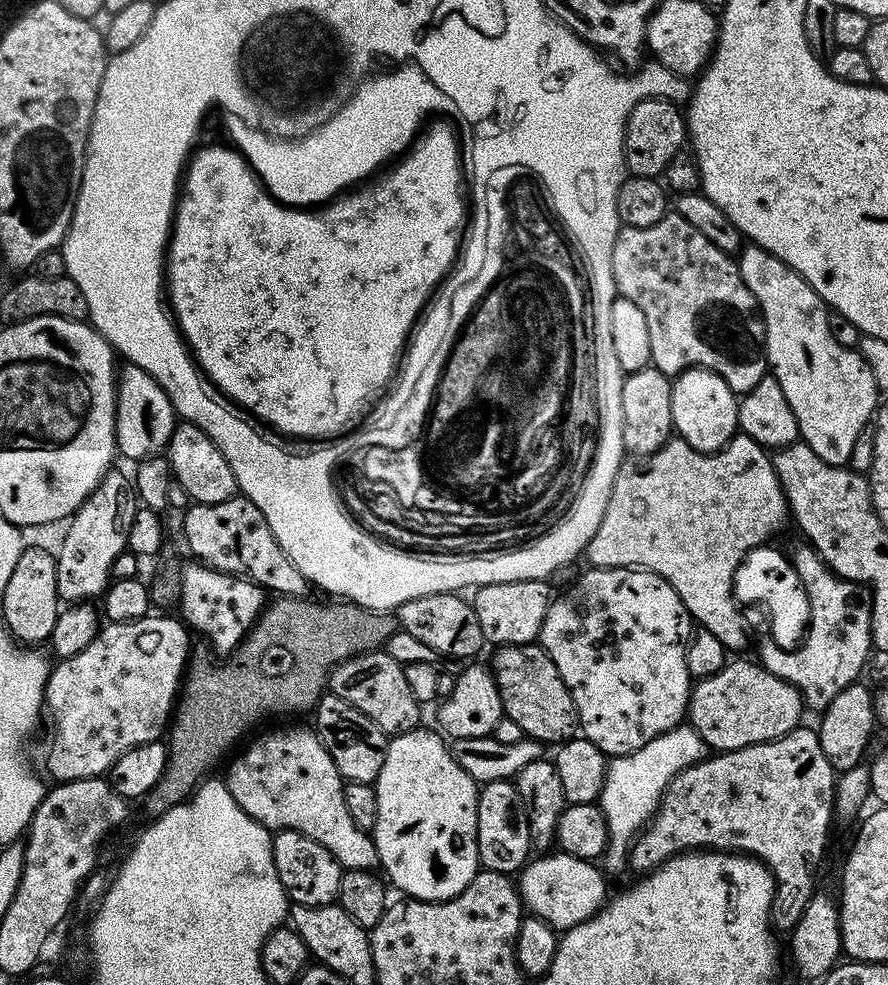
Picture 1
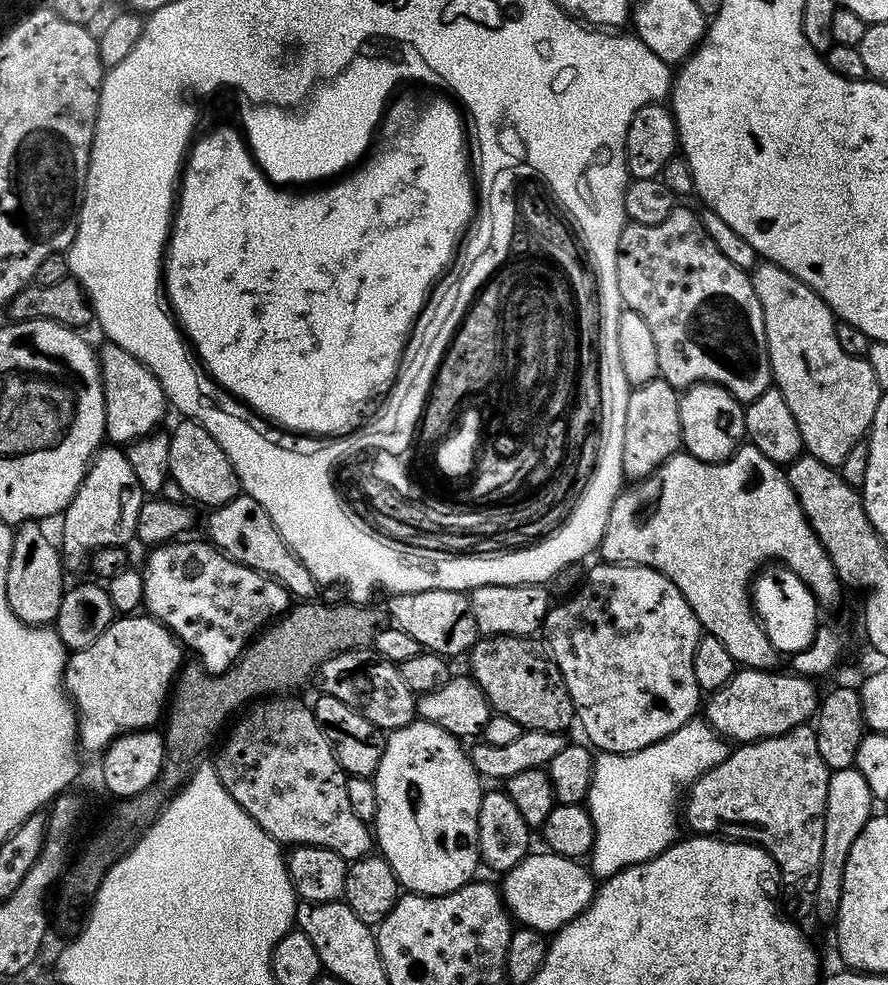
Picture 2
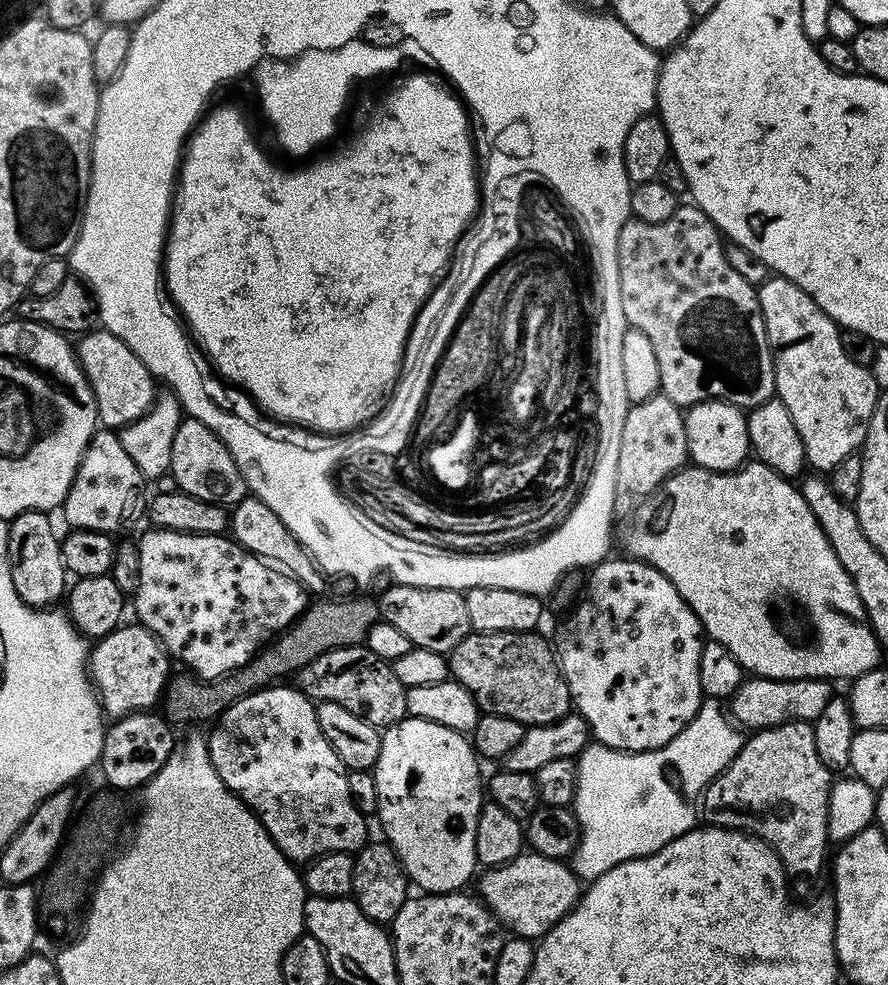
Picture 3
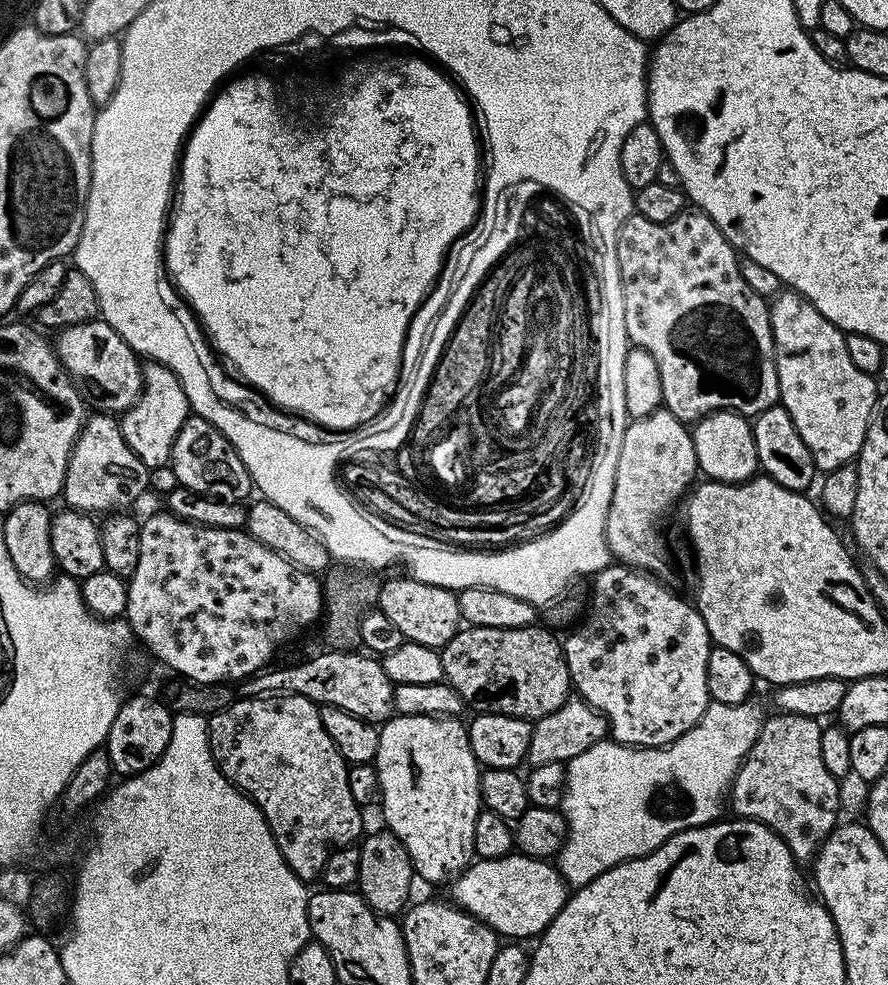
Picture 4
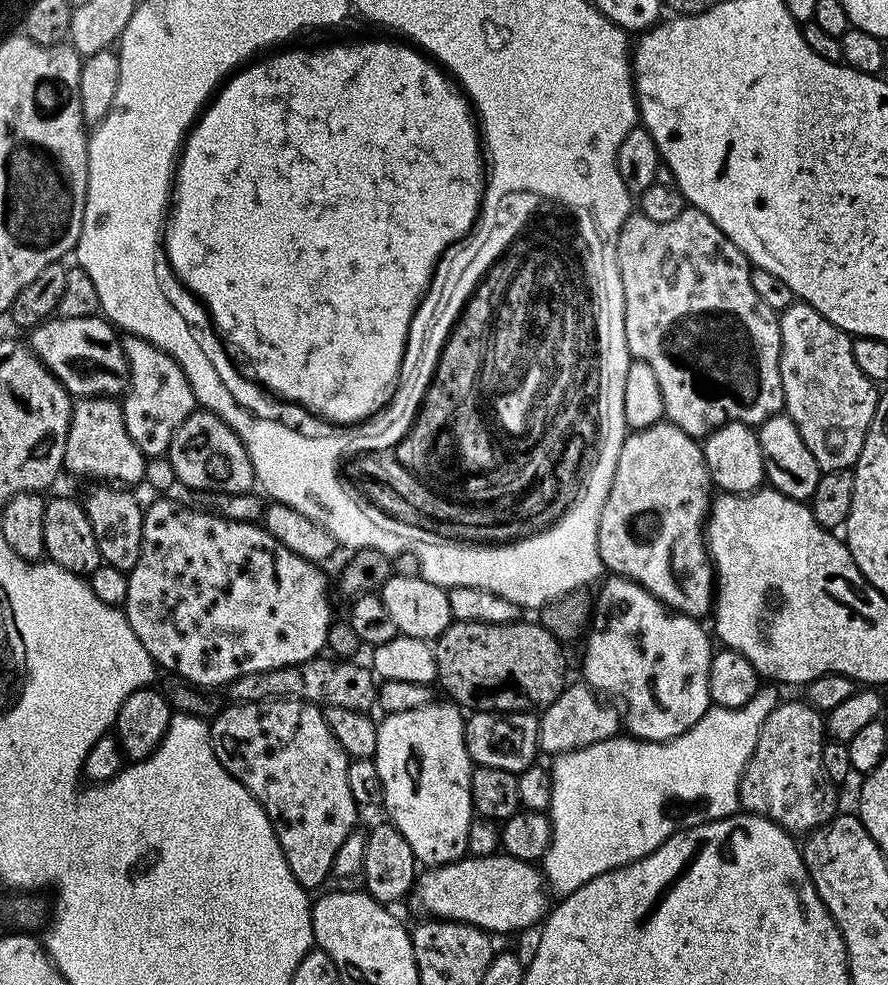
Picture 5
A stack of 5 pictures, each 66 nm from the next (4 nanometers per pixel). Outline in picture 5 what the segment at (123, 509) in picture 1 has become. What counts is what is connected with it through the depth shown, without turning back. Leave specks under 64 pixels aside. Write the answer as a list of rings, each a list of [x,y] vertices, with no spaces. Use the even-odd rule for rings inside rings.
[[[86,396],[77,399],[72,406],[72,421],[66,434],[66,450],[64,451],[65,473],[72,476],[89,476],[92,482],[115,482],[120,486],[140,484],[144,479],[146,458],[138,446],[134,446],[134,438],[130,438],[124,421],[124,409],[119,399],[110,396]]]

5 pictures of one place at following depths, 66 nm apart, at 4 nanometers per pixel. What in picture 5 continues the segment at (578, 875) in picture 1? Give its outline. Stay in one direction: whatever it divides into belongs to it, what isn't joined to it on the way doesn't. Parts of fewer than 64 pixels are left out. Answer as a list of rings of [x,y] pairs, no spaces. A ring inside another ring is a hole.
[[[507,854],[495,856],[474,856],[461,858],[453,864],[437,864],[421,871],[416,877],[414,897],[422,911],[438,920],[457,920],[463,924],[473,924],[489,934],[496,932],[516,932],[519,928],[539,925],[549,911],[549,893],[541,869],[535,863],[519,860]]]

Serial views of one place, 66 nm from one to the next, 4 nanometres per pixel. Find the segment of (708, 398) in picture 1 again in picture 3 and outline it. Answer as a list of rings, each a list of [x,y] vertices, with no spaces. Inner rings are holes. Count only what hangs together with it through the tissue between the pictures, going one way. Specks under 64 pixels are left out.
[[[703,400],[684,412],[689,461],[711,472],[734,472],[749,459],[752,443],[745,409],[725,400]]]

